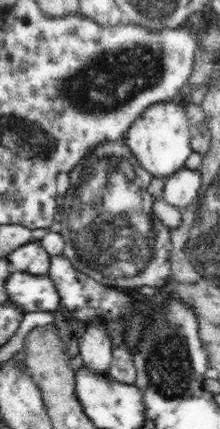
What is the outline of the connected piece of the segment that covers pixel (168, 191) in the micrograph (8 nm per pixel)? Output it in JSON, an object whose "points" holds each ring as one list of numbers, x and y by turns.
{"points":[[180,169,164,180,162,199,166,203,183,210,198,196,201,186,199,171]]}

